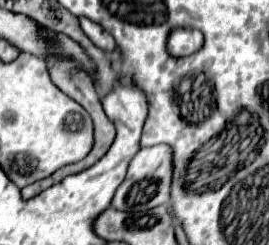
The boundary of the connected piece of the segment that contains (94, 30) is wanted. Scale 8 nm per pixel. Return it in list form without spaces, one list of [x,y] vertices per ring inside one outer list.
[[[80,17],[80,25],[84,33],[94,41],[94,45],[98,45],[100,49],[114,49],[114,37],[110,37],[110,33],[106,33],[98,23],[88,17]]]

